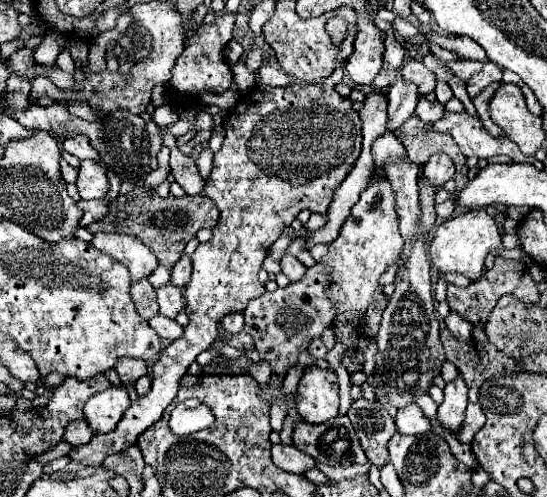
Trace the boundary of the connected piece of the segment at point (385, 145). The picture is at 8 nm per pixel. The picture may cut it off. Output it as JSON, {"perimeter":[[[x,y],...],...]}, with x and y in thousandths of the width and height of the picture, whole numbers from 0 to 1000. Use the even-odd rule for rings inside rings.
{"perimeter":[[[709,264],[706,272],[691,276],[691,280],[684,284],[684,292],[680,292],[680,312],[684,312],[687,328],[691,328],[691,344],[684,344],[684,360],[706,360],[706,352],[702,352],[706,320],[713,320],[713,316],[720,316],[720,312],[739,312],[739,308],[742,308],[742,300],[739,300],[739,292],[731,288],[728,268]]]}

